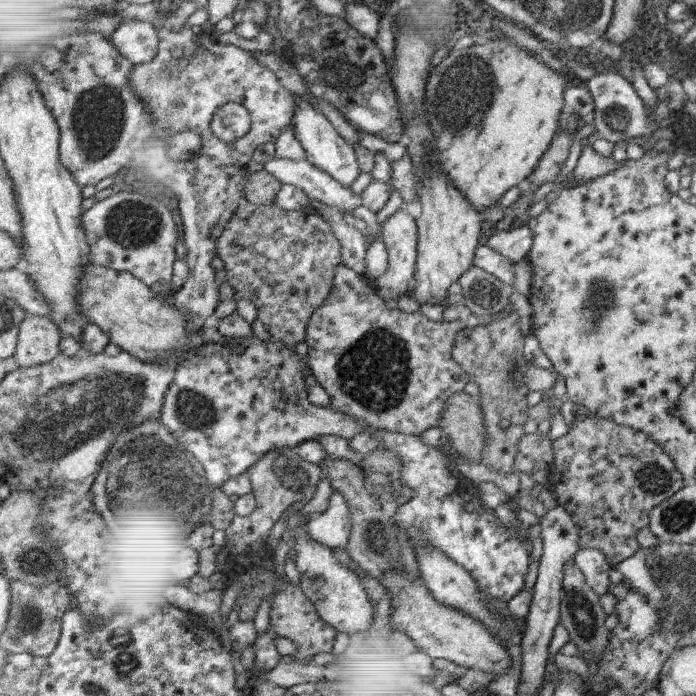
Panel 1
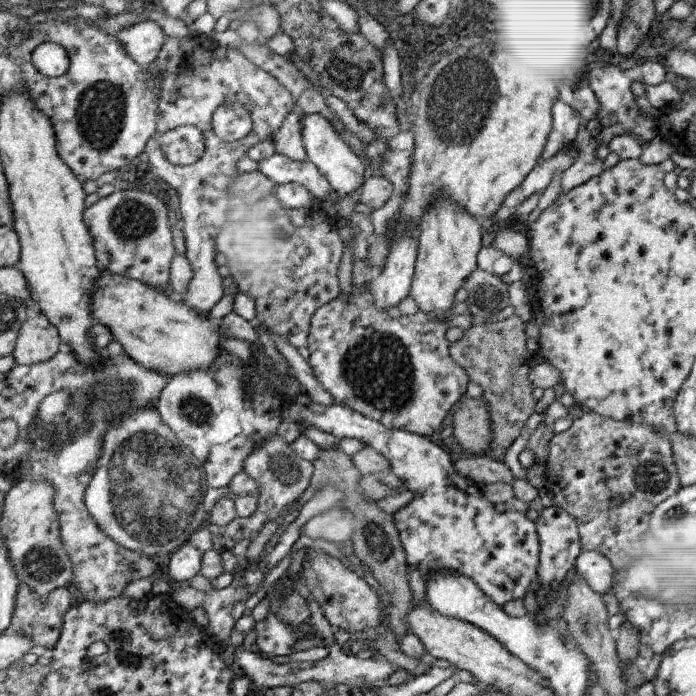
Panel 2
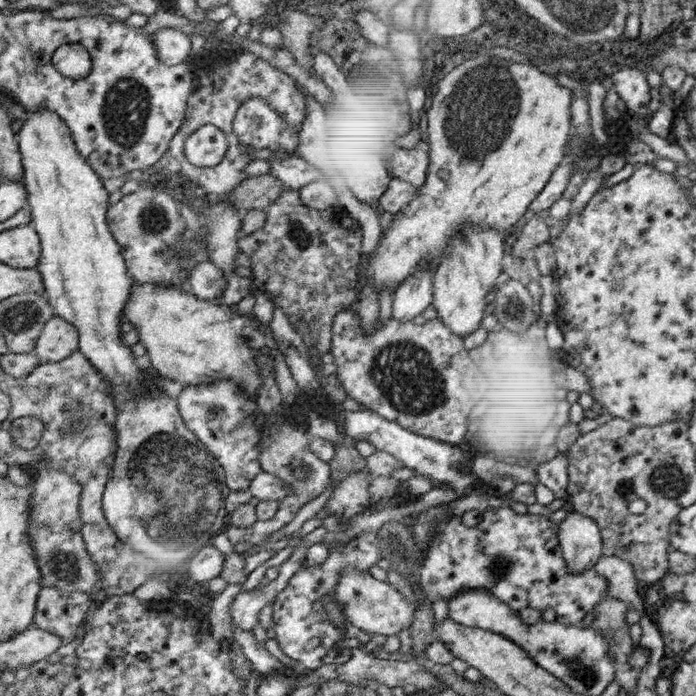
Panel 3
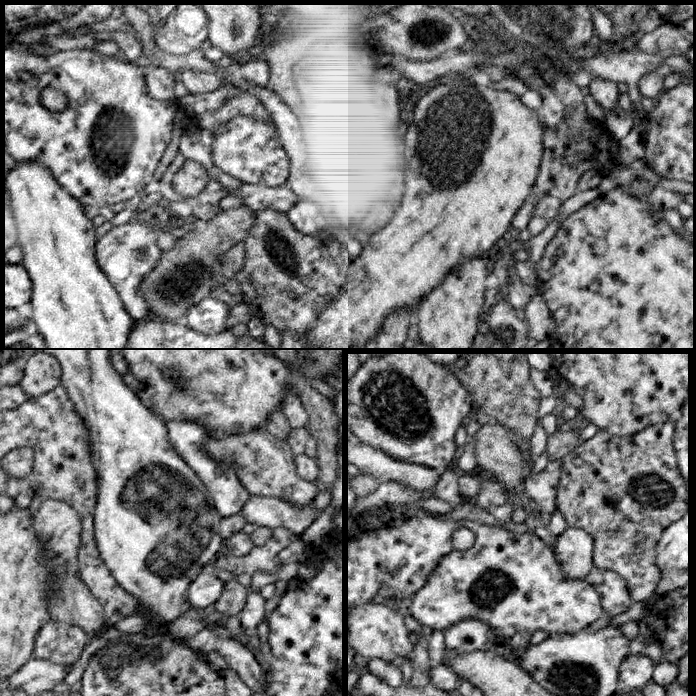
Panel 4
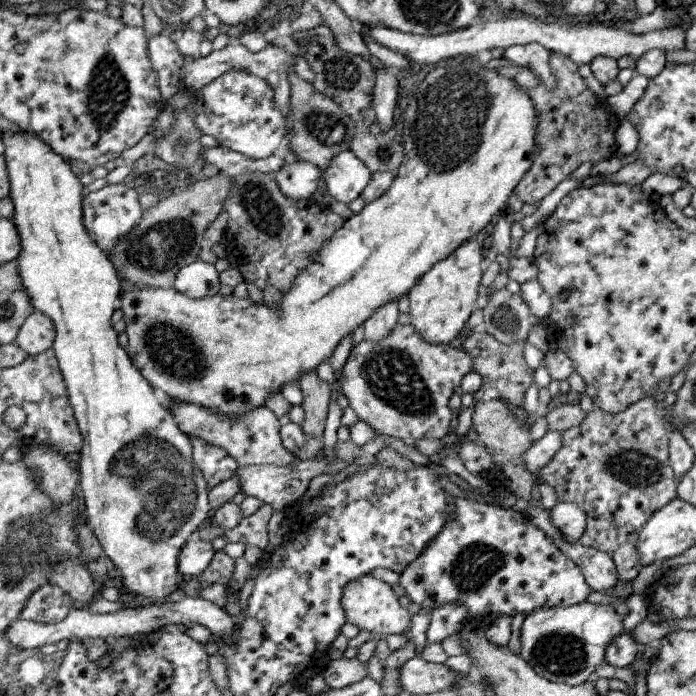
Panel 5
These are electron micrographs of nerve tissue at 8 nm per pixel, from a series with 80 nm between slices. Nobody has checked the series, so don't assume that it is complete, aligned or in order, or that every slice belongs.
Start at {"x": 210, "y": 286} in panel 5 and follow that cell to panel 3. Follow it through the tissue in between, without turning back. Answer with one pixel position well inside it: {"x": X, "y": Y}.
{"x": 206, "y": 281}

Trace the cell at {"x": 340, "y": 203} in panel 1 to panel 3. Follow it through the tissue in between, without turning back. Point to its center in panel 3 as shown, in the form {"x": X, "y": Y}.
{"x": 295, "y": 173}

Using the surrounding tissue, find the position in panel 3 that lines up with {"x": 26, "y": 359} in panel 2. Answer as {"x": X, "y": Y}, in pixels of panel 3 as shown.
{"x": 47, "y": 361}

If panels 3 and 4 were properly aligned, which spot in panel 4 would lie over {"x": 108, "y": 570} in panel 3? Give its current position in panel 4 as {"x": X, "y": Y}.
{"x": 102, "y": 602}

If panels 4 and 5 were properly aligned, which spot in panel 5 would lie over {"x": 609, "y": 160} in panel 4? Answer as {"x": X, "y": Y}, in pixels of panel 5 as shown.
{"x": 608, "y": 141}

